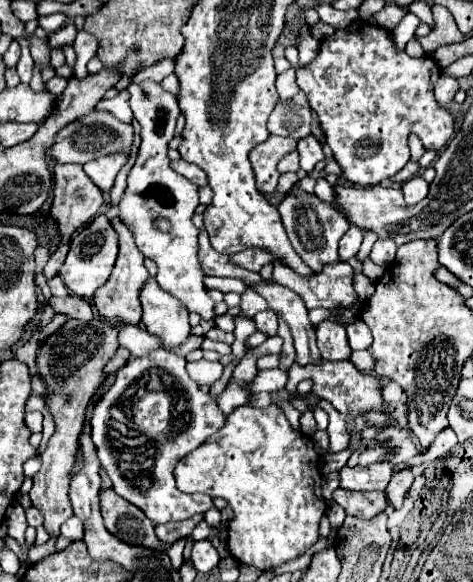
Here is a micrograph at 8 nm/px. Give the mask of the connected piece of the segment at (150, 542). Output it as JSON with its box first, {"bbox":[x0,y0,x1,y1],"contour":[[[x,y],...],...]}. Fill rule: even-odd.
{"bbox":[99,489,167,549],"contour":[[[113,489],[101,491],[99,499],[101,499],[101,515],[105,521],[105,529],[109,533],[133,545],[143,545],[153,549],[167,547],[157,539],[153,523],[145,519],[145,513],[133,507],[133,503],[127,503],[127,499],[117,497]]]}

